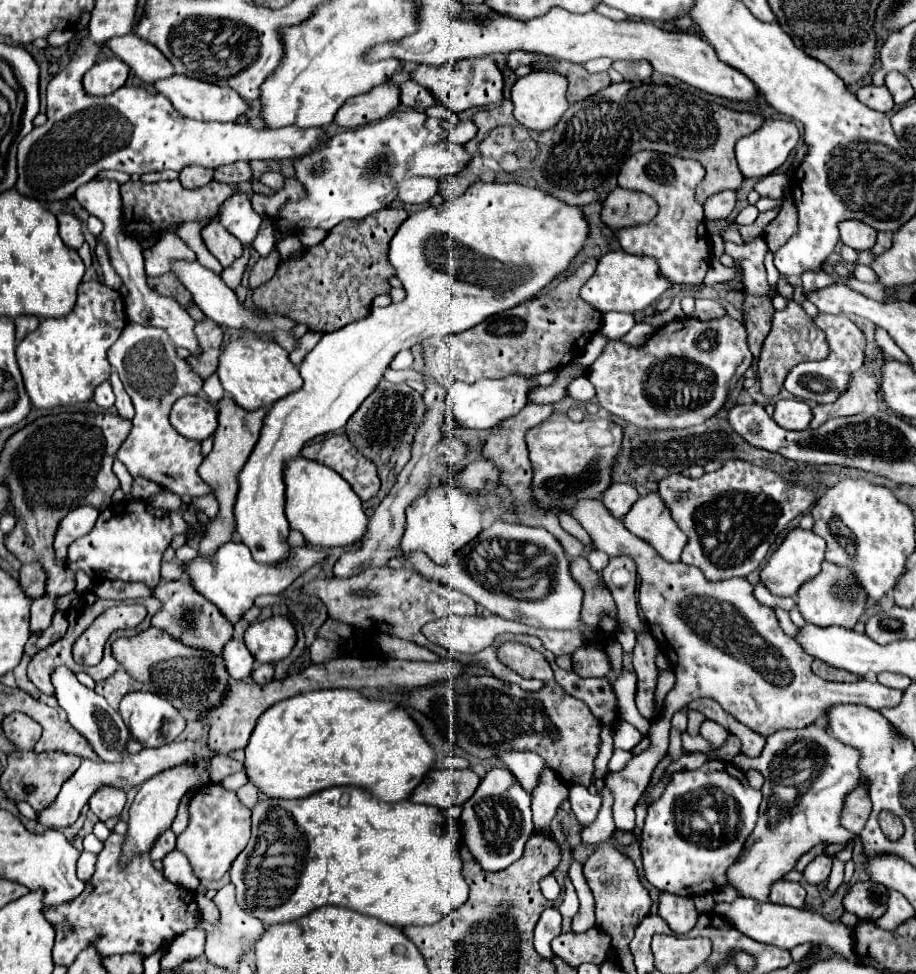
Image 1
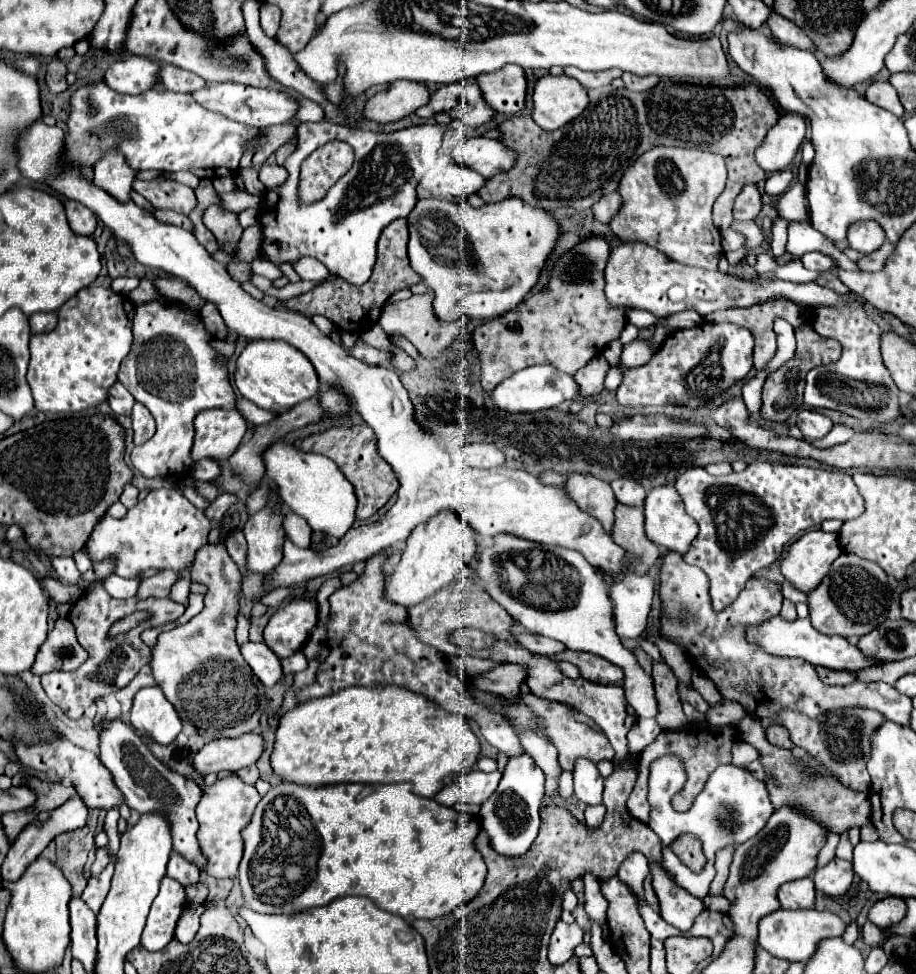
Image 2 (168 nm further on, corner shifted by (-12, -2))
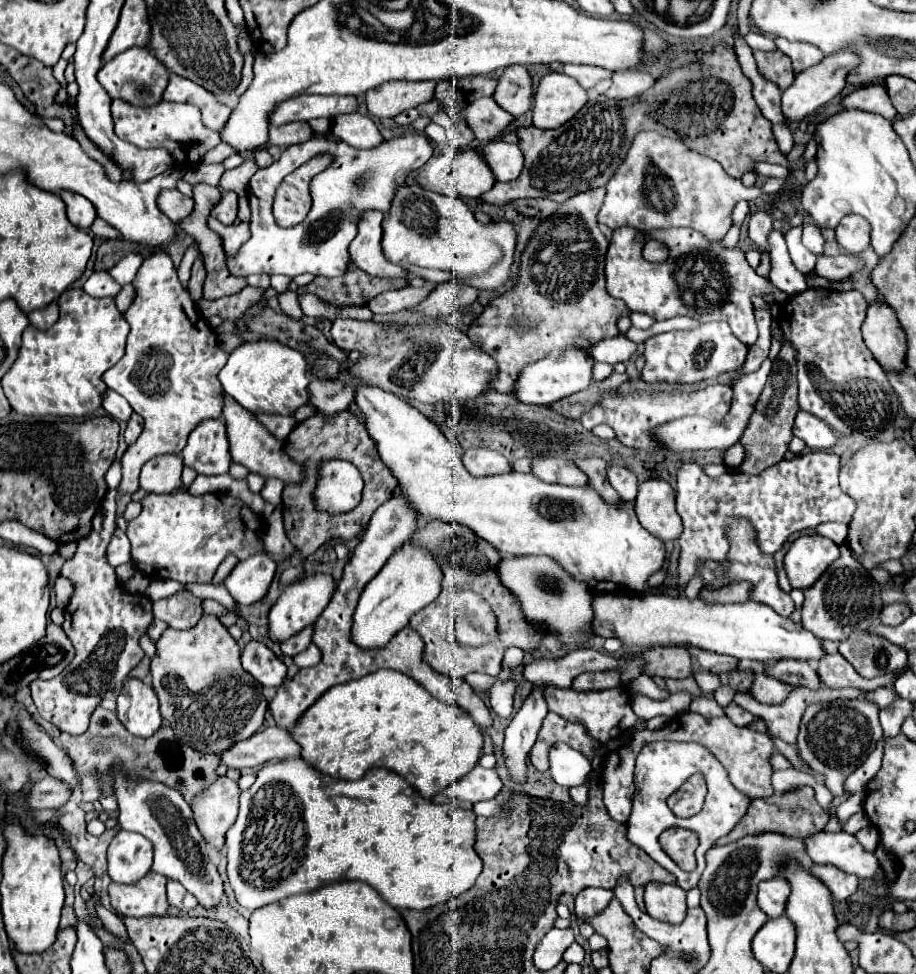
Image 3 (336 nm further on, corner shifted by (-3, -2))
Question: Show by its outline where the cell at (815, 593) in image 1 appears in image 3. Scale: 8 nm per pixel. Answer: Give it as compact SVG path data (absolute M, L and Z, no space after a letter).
M842 544L840 556L826 568L826 572L814 582L814 586L804 590L802 626L820 640L842 642L856 630L868 630L880 616L880 610L882 598L878 582L864 566L860 566L860 562L856 562L848 546Z

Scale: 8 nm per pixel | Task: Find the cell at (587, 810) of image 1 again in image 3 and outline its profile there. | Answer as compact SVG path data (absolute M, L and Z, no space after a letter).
M556 744L550 750L550 774L556 784L564 788L586 786L590 776L590 760L584 758L580 752L572 750L570 746Z

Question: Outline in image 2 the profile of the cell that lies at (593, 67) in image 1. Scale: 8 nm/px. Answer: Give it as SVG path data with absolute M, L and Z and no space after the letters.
M573 66L565 68L567 76L573 76L575 80L579 80L585 88L601 88L605 84L611 84L611 80L621 78L621 70L613 68L613 70L605 70L605 72L585 72L585 70L577 70Z

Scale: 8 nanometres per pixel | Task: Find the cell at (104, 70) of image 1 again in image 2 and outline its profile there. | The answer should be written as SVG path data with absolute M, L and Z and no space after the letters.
M125 56L105 72L105 84L119 94L143 94L157 84L159 64L143 56Z

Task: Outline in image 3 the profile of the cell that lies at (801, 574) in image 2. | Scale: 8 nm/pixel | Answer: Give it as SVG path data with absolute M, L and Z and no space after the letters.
M804 534L790 544L784 556L784 570L792 588L806 590L838 558L838 544L820 534Z

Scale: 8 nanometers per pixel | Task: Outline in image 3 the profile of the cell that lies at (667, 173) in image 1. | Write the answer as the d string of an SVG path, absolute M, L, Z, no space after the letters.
M640 132L634 138L634 144L632 144L626 160L620 164L616 174L606 184L606 198L604 198L602 210L598 212L598 222L606 224L612 230L622 228L622 226L636 228L640 234L644 234L644 250L642 250L644 258L648 262L656 262L656 264L668 262L670 250L668 250L668 246L664 246L662 242L658 242L654 238L656 230L668 230L674 226L690 226L690 228L698 230L710 242L712 242L712 238L714 240L724 238L724 234L732 226L730 212L732 212L736 202L774 195L783 187L785 182L786 179L771 177L769 182L761 188L756 186L745 187L740 180L724 174L724 168L716 160L690 150L680 140L660 136L658 132Z

